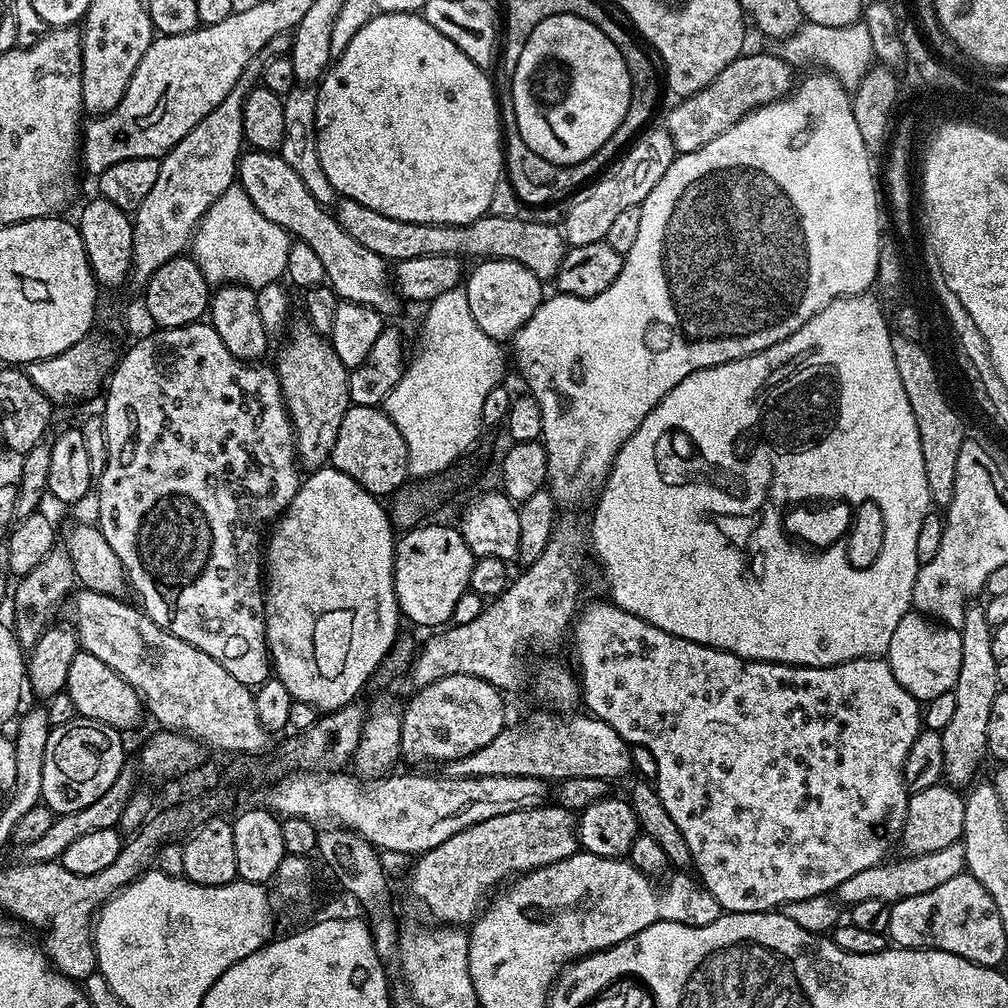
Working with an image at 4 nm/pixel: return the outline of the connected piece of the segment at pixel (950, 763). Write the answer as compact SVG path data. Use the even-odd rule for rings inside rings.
M969 602L966 606L966 618L959 628L962 638L962 666L958 670L958 682L954 689L958 706L950 718L950 726L946 726L940 733L944 776L952 786L971 785L977 779L976 771L979 770L980 763L986 760L986 726L990 723L990 706L1001 689L996 677L998 666L992 646L993 627L990 622L986 622L984 604Z

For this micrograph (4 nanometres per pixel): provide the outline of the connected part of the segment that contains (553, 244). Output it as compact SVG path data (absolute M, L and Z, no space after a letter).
M341 197L334 206L334 215L339 225L346 230L350 238L355 238L362 246L389 262L406 261L410 258L428 256L476 256L475 258L516 260L526 270L530 270L541 282L555 281L558 268L562 266L562 258L566 251L566 241L563 231L552 224L543 224L540 220L519 220L516 216L495 216L489 214L480 216L472 223L449 224L447 222L402 222L401 219L387 218L381 212L371 210L365 204L354 199Z

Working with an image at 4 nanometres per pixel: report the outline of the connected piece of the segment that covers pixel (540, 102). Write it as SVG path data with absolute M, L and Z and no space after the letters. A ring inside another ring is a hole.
M574 14L546 18L526 38L512 73L512 96L522 142L526 142L534 154L555 164L577 164L590 158L590 154L594 154L594 150L598 150L598 146L602 146L602 142L606 142L606 138L618 129L618 122L622 122L634 104L630 74L617 46L599 28Z

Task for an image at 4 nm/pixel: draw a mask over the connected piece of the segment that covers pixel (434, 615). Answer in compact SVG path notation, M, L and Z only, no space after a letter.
M421 523L409 528L396 541L396 557L394 558L394 594L398 598L400 615L405 621L417 624L420 628L436 630L447 625L454 614L454 606L458 606L458 598L469 591L468 583L472 573L474 557L466 546L459 527L447 528L444 524Z

